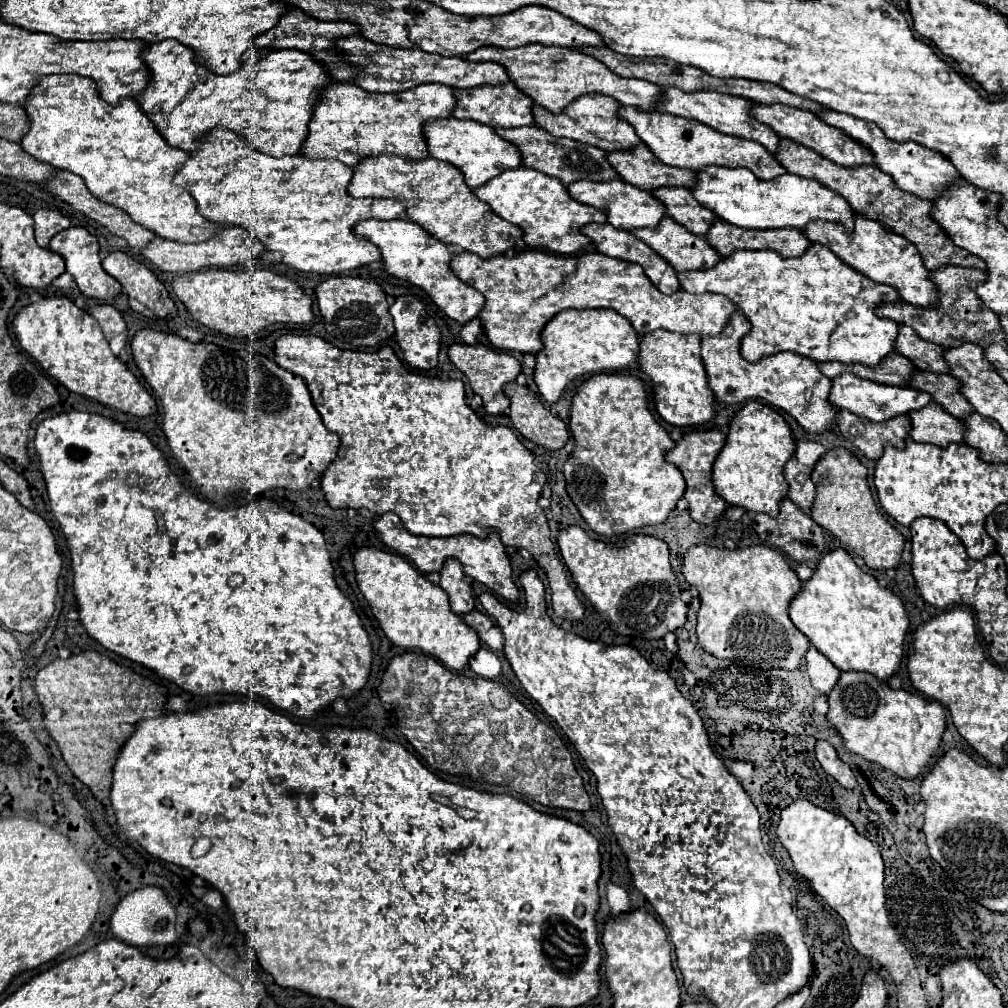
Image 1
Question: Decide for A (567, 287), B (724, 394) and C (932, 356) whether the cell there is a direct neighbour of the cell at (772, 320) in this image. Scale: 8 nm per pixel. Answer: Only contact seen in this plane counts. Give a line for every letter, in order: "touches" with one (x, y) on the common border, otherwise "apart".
A: touches (711, 292)
B: touches (768, 354)
C: touches (896, 337)

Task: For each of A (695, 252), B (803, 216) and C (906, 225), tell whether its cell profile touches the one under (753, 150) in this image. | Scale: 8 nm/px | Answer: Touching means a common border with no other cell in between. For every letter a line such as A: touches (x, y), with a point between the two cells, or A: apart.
A: apart
B: touches (741, 167)
C: touches (779, 162)

